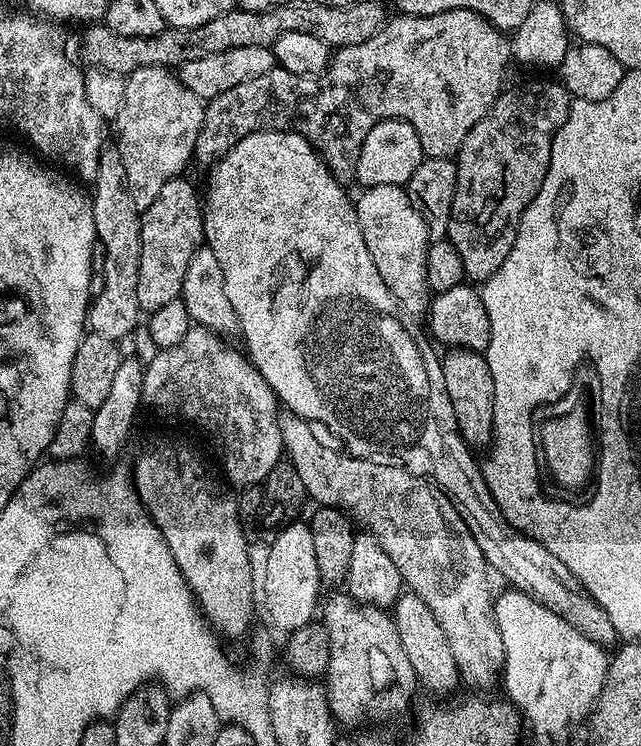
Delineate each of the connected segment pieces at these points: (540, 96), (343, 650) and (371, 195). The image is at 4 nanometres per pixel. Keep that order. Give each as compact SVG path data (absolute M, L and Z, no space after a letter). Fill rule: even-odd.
M532 80L521 88L501 91L492 109L483 116L466 134L456 161L456 189L452 221L448 227L447 239L451 240L458 258L462 258L465 277L472 282L489 280L506 262L506 254L516 241L516 231L528 203L538 194L550 166L550 150L556 132L566 122L573 97L568 95L563 84L552 80Z
M344 590L333 592L336 593L322 604L322 623L330 642L328 670L322 680L333 720L344 726L402 715L418 693L418 681L402 642L398 642L398 626L385 609L359 604Z
M374 186L364 188L361 193L360 197L355 197L354 203L362 238L366 238L366 250L370 250L370 258L374 258L378 274L382 274L382 282L386 282L390 294L394 294L401 308L413 318L423 317L430 303L430 289L426 282L426 254L430 241L426 222L422 222L422 214L414 210L407 191L401 186Z

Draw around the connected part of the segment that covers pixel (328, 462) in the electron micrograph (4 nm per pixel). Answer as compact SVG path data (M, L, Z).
M284 414L284 415L280 416L280 434L282 436L282 442L284 443L284 452L286 453L286 460L289 463L292 464L294 470L297 472L297 476L299 476L299 478L301 478L302 486L305 487L307 495L309 497L311 497L312 500L313 500L313 498L316 499L317 501L315 503L317 505L320 505L320 506L323 506L323 507L326 507L326 508L341 508L344 512L349 513L351 515L353 521L355 521L355 523L357 525L359 525L359 527L360 527L360 524L361 524L361 526L364 527L364 528L361 528L361 529L366 530L367 535L373 536L373 538L375 538L376 541L378 543L380 543L380 545L382 546L382 550L386 550L386 554L390 554L390 562L394 562L394 566L398 566L398 570L400 571L401 581L403 581L403 583L405 585L407 585L407 587L410 589L411 592L413 592L415 594L415 596L417 596L418 598L422 598L422 602L426 602L426 606L430 606L431 613L433 613L434 618L436 618L438 620L438 626L442 626L442 631L443 631L443 633L446 634L446 642L450 642L450 650L454 654L454 662L458 662L458 670L460 671L461 681L463 681L463 683L465 685L468 683L469 686L472 687L472 690L484 690L484 689L480 689L480 688L490 687L491 684L495 682L495 680L496 680L496 683L497 683L498 677L501 675L502 669L504 667L504 647L502 646L502 634L500 633L500 631L498 630L498 626L496 625L496 610L495 610L495 607L494 607L494 591L492 592L492 584L491 584L490 581L488 581L488 576L490 577L490 569L489 569L488 563L486 562L486 558L482 554L482 550L478 550L478 542L474 542L474 534L470 534L470 530L466 526L466 522L458 514L458 510L450 502L450 498L446 498L446 494L443 492L443 490L436 487L436 485L433 484L432 481L426 480L422 476L416 476L414 473L408 471L407 468L401 466L399 463L396 463L396 462L381 462L379 459L376 459L376 458L361 458L361 457L358 457L358 456L353 456L351 454L345 454L343 451L340 451L341 453L335 452L335 450L332 449L330 445L323 444L323 442L320 441L319 438L316 437L314 433L312 433L312 431L314 431L313 425L311 423L309 423L309 421L304 420L300 416L293 416L291 414Z

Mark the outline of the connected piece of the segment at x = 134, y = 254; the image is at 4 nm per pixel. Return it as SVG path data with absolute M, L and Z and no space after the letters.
M105 146L98 162L98 174L91 189L90 199L94 210L94 226L99 247L104 248L104 265L102 271L105 274L102 292L91 297L88 306L87 327L94 334L102 334L102 338L110 338L117 342L123 341L123 336L128 336L136 328L136 323L142 320L142 313L138 306L138 262L142 258L142 238L140 237L141 213L134 206L134 202L128 193L126 186L126 170L122 166L120 151L114 146Z

